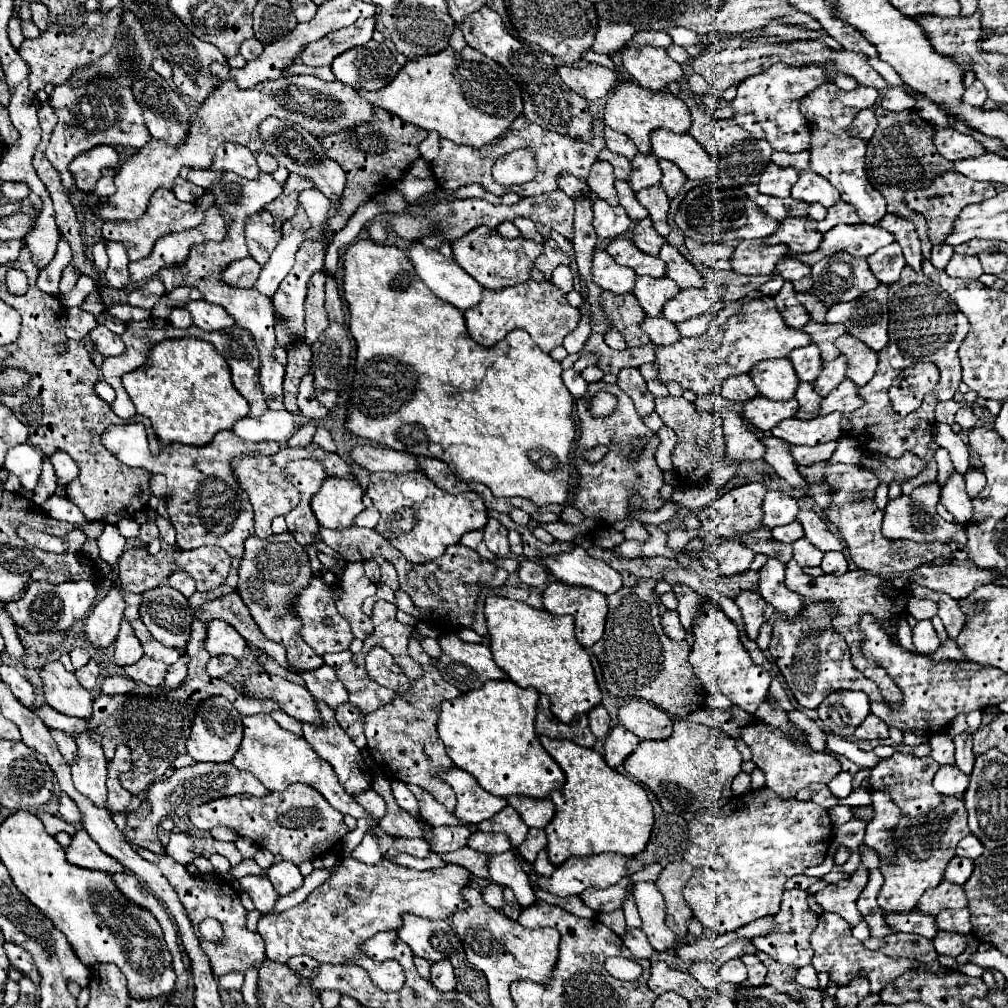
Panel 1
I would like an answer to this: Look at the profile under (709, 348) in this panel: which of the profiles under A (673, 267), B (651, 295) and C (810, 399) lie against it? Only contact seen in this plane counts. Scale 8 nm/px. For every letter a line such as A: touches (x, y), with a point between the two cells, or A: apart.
A: apart
B: apart
C: apart

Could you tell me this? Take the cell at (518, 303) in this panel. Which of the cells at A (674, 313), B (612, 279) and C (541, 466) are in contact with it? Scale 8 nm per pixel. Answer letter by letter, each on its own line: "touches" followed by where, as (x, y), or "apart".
A: apart
B: apart
C: touches (503, 338)

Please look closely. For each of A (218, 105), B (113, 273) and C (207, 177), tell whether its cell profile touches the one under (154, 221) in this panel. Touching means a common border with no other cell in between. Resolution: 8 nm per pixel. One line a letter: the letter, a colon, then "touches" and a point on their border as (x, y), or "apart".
A: touches (145, 210)
B: touches (122, 246)
C: apart

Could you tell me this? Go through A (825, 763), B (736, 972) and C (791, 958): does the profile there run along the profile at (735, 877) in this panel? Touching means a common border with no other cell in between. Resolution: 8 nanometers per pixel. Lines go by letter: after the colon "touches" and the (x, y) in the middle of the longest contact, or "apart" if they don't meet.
A: touches (779, 795)
B: apart
C: touches (779, 904)

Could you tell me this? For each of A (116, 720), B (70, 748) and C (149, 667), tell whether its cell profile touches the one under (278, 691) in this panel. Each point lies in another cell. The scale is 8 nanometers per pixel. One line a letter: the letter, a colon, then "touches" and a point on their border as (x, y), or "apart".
A: touches (263, 698)
B: apart
C: apart

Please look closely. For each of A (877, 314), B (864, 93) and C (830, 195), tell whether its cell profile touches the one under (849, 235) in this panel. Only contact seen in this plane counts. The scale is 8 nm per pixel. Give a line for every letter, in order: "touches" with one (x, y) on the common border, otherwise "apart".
A: apart
B: touches (869, 223)
C: apart

